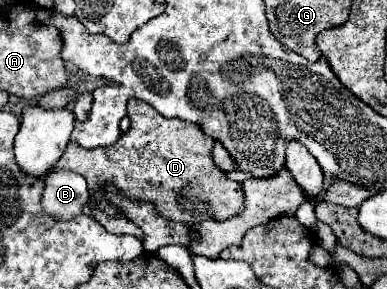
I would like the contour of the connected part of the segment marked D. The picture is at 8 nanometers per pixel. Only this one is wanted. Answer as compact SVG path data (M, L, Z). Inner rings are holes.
M136 98L128 100L128 118L130 130L124 132L116 144L84 150L82 146L76 146L76 142L70 142L62 158L54 166L54 170L64 168L78 172L80 176L86 178L90 194L94 196L96 210L114 218L124 216L122 210L118 210L108 202L106 186L114 186L116 194L120 194L122 198L138 202L146 200L154 204L154 208L162 214L162 218L176 220L182 224L196 224L206 218L228 220L240 214L240 210L244 210L242 184L230 180L226 172L212 162L214 138L208 138L208 134L204 134L200 126L184 120L164 118L152 106ZM178 192L180 196L188 196L190 200L208 204L208 212L200 214L184 210L178 204Z

